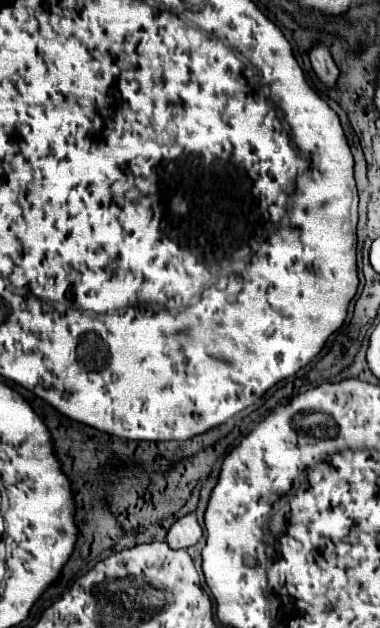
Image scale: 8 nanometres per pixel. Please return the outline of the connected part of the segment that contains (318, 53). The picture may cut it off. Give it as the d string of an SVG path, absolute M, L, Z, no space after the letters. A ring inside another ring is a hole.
M323 44L313 46L311 52L309 52L309 60L311 60L311 66L317 72L319 80L325 82L325 84L329 84L329 86L333 86L335 80L337 80L337 76L339 76L339 70L337 70L337 66L335 66L335 62L333 62L327 46L323 46Z

